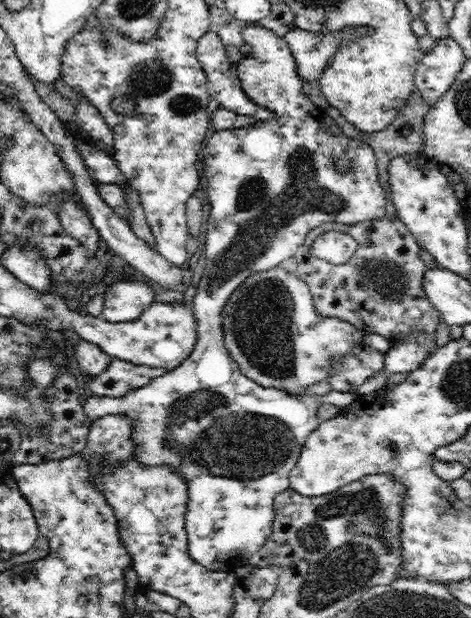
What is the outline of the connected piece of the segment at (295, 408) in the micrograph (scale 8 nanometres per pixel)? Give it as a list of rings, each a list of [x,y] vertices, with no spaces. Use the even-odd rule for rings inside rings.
[[[245,24],[240,33],[245,45],[252,47],[249,53],[246,54],[242,60],[236,64],[235,71],[240,77],[242,88],[246,91],[246,95],[250,101],[264,106],[264,108],[274,113],[274,117],[264,122],[257,120],[252,126],[246,128],[230,128],[228,131],[217,132],[212,134],[205,140],[202,154],[206,157],[204,172],[206,173],[206,180],[208,181],[208,201],[211,206],[211,212],[206,222],[206,242],[204,254],[206,255],[205,267],[203,275],[196,287],[196,294],[193,297],[193,313],[196,319],[196,344],[190,353],[190,356],[182,364],[176,368],[167,371],[166,374],[151,380],[146,386],[135,389],[133,392],[122,396],[120,399],[110,396],[98,397],[96,395],[90,396],[84,405],[84,413],[92,420],[102,418],[104,415],[111,415],[116,413],[124,413],[132,419],[132,437],[136,441],[136,450],[134,450],[134,459],[138,459],[144,465],[172,465],[174,469],[178,469],[180,477],[186,479],[188,485],[188,504],[185,514],[185,529],[187,532],[188,552],[190,556],[199,562],[204,568],[210,571],[224,571],[234,572],[236,569],[249,564],[250,557],[255,554],[257,550],[262,548],[266,539],[272,534],[272,523],[275,515],[275,508],[273,500],[275,496],[286,490],[290,486],[289,476],[297,460],[300,458],[301,450],[306,439],[316,428],[318,428],[318,408],[322,404],[333,404],[340,409],[350,406],[354,402],[358,402],[360,397],[356,393],[339,392],[330,390],[326,396],[309,395],[308,393],[302,396],[292,395],[284,390],[276,388],[264,388],[264,386],[257,384],[250,380],[241,371],[239,364],[232,358],[230,351],[224,344],[224,308],[226,302],[231,297],[231,294],[248,278],[248,276],[271,268],[277,267],[278,264],[284,262],[296,255],[297,249],[306,240],[308,231],[316,228],[323,222],[339,222],[344,224],[358,224],[363,220],[376,220],[386,216],[386,195],[383,186],[379,182],[379,172],[377,169],[377,159],[374,150],[361,140],[353,140],[344,135],[344,132],[337,127],[336,122],[327,114],[327,110],[316,106],[312,100],[302,91],[302,77],[298,73],[296,66],[296,59],[292,55],[292,49],[288,47],[285,37],[276,35],[276,32],[256,24]],[[345,158],[348,160],[348,168],[344,172],[339,172],[335,169],[335,160]]]

